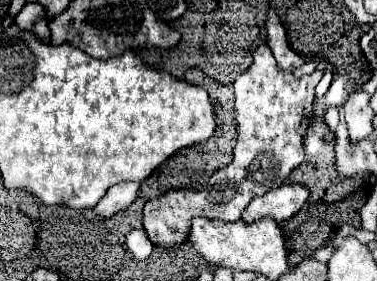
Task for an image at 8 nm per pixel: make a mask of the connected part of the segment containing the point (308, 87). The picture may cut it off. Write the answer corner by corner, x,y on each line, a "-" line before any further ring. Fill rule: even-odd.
261,44
253,54
253,64
249,66
249,70
245,74
241,74
233,84
235,86
235,122
237,122
237,144
233,148
233,160
227,166
215,170
215,174
207,182
207,188
203,188
201,192
171,190
165,196
149,200
145,204
145,212
143,212
143,228
149,236
149,240
155,246
179,250
183,246
183,242
187,240
191,218
197,218
197,216
223,218
225,222
241,220
243,208
247,208
247,204
255,196
263,196
265,192
281,186
283,180
293,172
293,168
297,168
303,162
303,134
313,118
315,86
319,84
319,80
323,78
323,74
327,70
329,70
329,64
327,64
327,68
323,68
323,72
315,70
313,74
303,76
299,80
293,74
279,70
269,46

